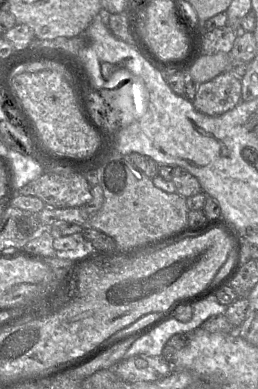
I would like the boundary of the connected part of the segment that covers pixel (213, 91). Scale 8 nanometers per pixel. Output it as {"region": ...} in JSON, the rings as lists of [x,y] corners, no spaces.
{"region":[[[228,71],[222,72],[199,85],[193,106],[209,116],[221,115],[242,101],[241,88],[241,78]]]}

